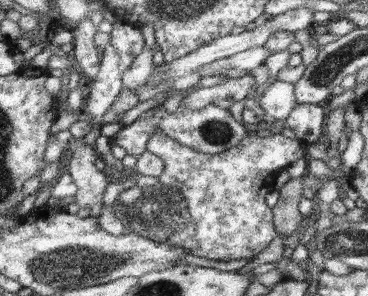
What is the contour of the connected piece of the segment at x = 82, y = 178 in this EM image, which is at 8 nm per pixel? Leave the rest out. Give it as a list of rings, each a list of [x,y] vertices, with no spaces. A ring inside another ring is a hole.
[[[73,137],[66,147],[72,151],[68,172],[78,186],[71,209],[90,209],[89,216],[98,219],[104,206],[103,192],[111,179],[96,168],[99,154],[94,146],[84,143],[82,138]]]

